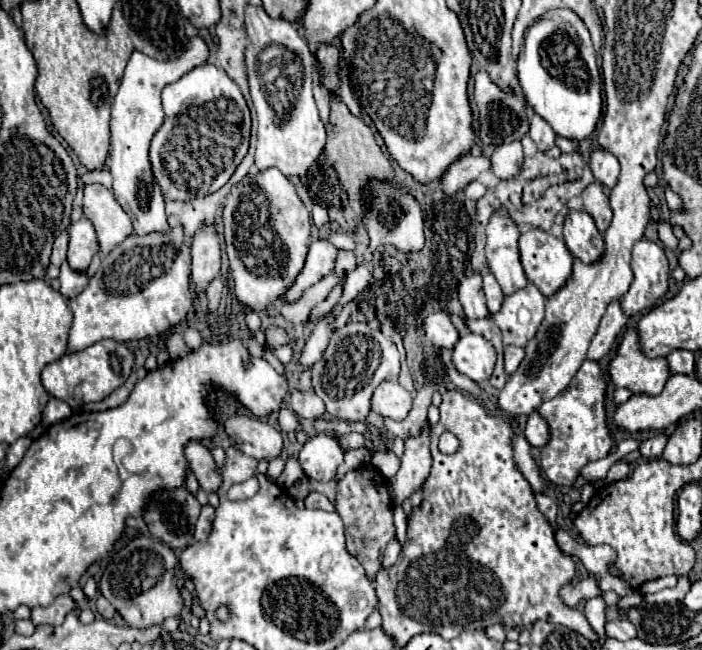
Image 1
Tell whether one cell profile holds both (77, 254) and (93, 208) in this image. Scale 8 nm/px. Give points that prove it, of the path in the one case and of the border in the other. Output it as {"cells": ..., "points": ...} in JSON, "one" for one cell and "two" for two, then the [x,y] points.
{"cells":"two","points":[[84,216],[90,219],[90,221],[94,224],[94,227],[96,228],[100,252]]}

